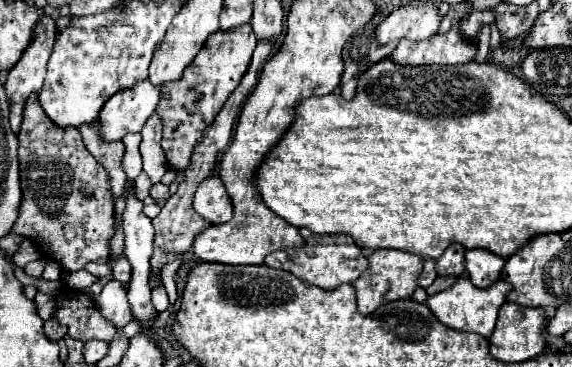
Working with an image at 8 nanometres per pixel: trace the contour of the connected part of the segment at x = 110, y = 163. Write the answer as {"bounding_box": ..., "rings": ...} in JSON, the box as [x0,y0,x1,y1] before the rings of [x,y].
{"bounding_box":[79,123,125,201],"rings":[[[87,123],[83,127],[79,127],[81,135],[83,135],[83,143],[87,147],[87,151],[97,159],[97,163],[101,163],[109,175],[109,185],[111,185],[111,195],[113,201],[117,201],[123,195],[125,189],[125,171],[121,169],[121,159],[123,159],[123,143],[103,143],[99,137],[99,123]]]}

